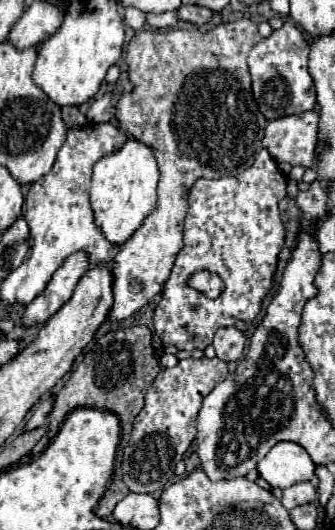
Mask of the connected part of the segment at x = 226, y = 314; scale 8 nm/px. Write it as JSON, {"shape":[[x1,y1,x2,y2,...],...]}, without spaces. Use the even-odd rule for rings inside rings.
{"shape":[[262,150,256,156,254,164,238,176,228,176,220,180,200,178,192,186,188,196,190,208,184,224,184,248,174,262,172,274,162,290,162,300,154,312,154,330,164,344,172,344,178,350,188,350,188,352,192,352,194,348,204,350,206,346,212,344,218,328,234,326,240,332,244,332,254,322,254,318,260,312,264,296,272,288,272,276,276,272,278,252,284,244,284,230,276,230,276,204,284,196,286,196,286,176,282,176,280,170,276,170,276,162,268,154,268,150],[196,270,216,272,224,280,226,288,216,300,210,300,202,292,188,288,186,278]]}

